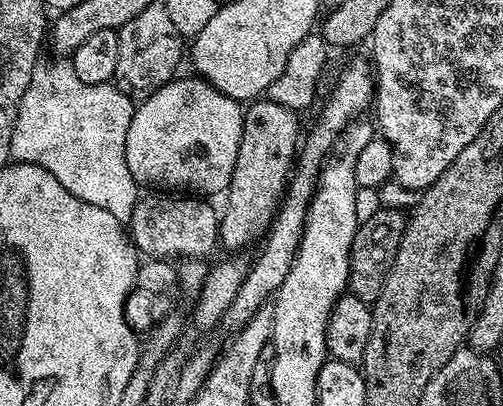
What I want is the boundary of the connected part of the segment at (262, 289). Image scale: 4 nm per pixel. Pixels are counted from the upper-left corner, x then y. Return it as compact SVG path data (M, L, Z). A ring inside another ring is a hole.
M356 58L341 72L340 79L333 84L332 91L328 94L328 103L325 104L320 119L313 124L309 134L307 131L298 150L298 161L295 163L286 195L280 203L276 218L272 221L271 229L268 230L259 247L260 255L254 260L251 259L250 269L242 282L242 288L238 288L238 296L234 296L234 304L230 304L230 308L226 308L224 313L222 326L223 329L228 329L228 332L242 329L254 316L254 312L258 312L258 308L269 305L270 299L278 292L278 288L282 288L282 280L286 280L286 275L290 273L294 256L300 247L308 209L316 191L316 180L320 177L320 168L328 153L332 151L332 146L338 140L340 133L353 120L361 117L367 106L369 109L373 105L376 92L374 70L367 61L365 62Z

